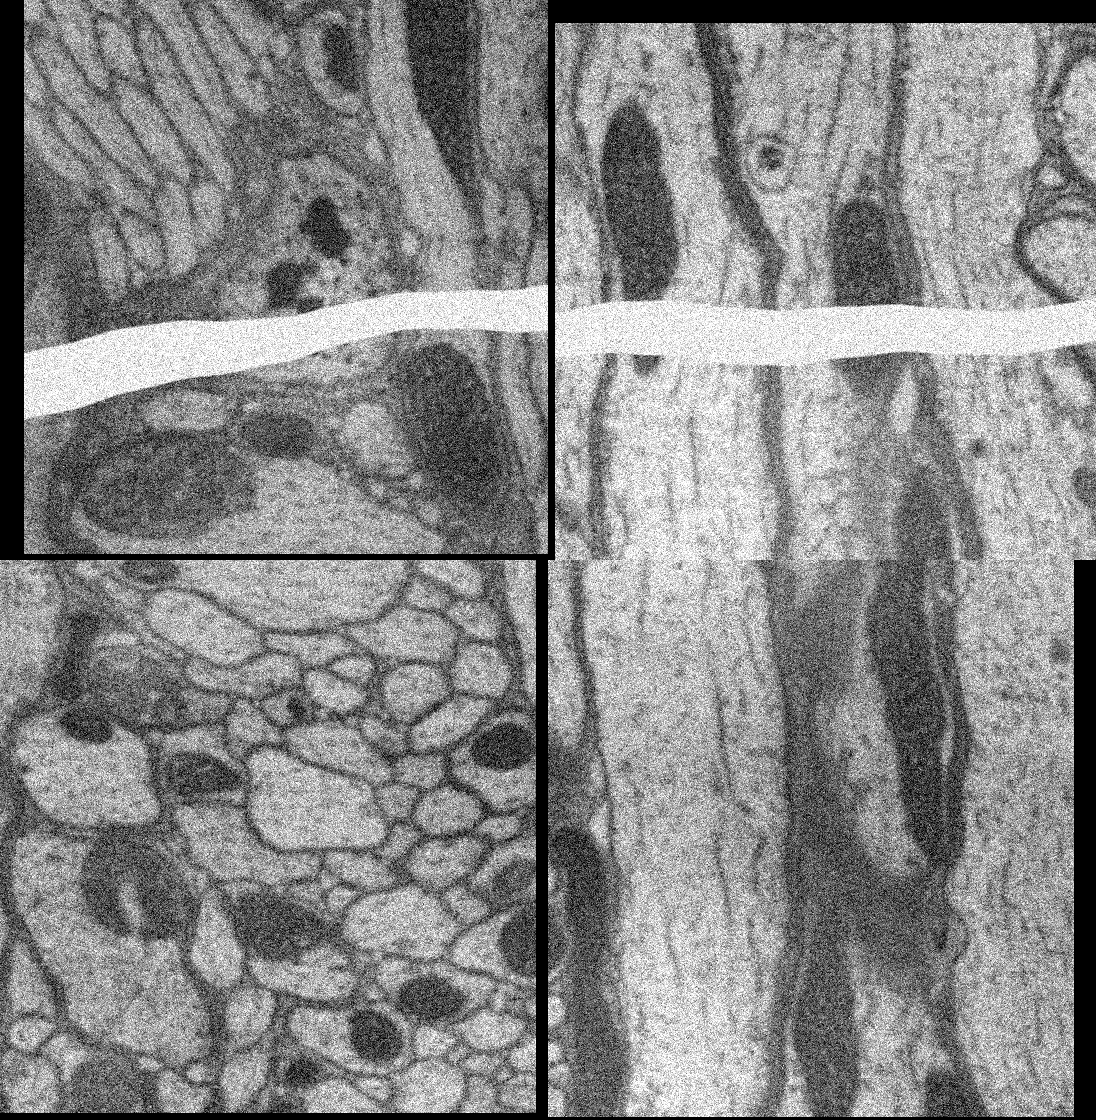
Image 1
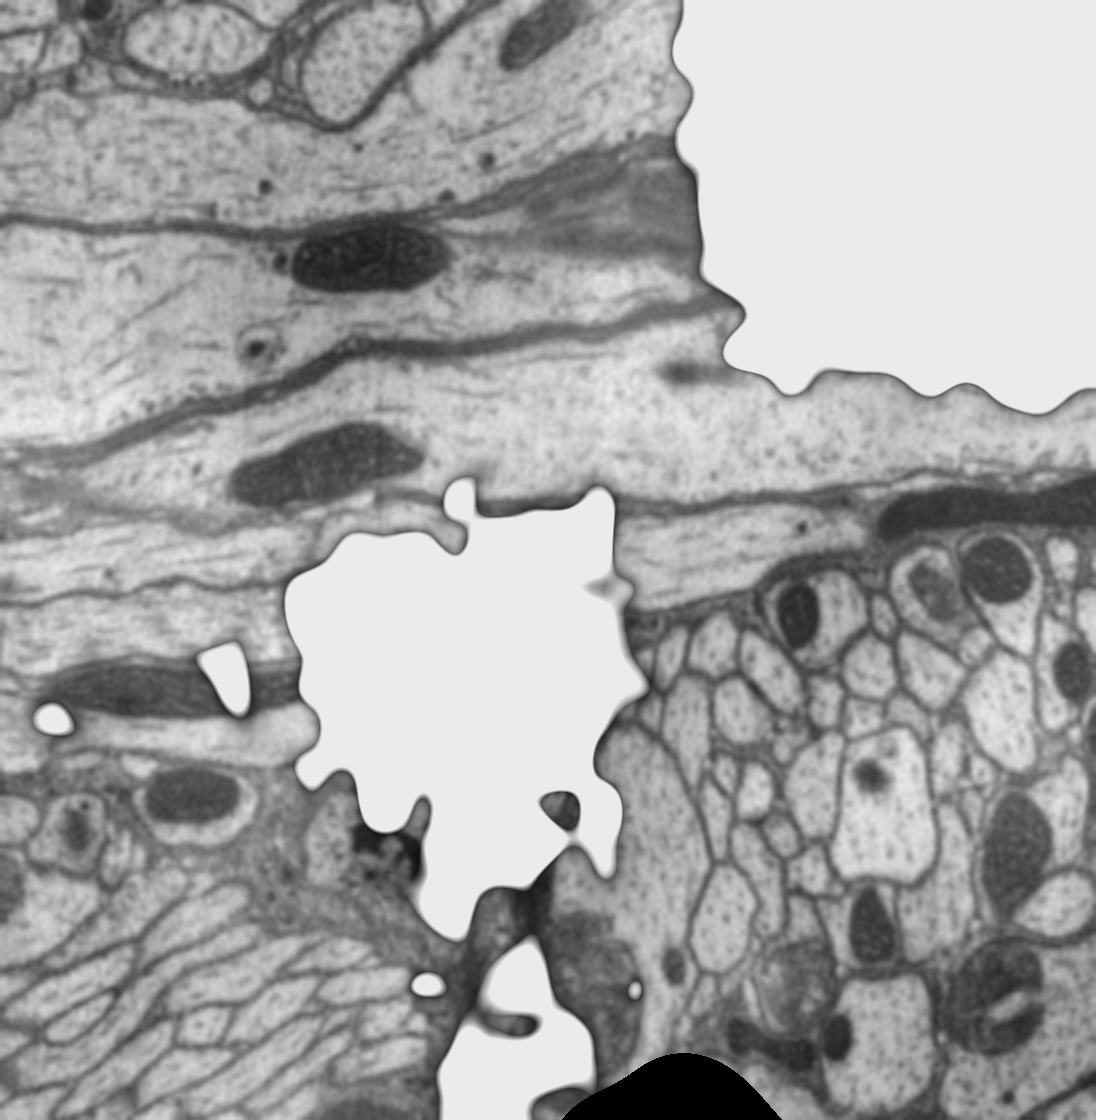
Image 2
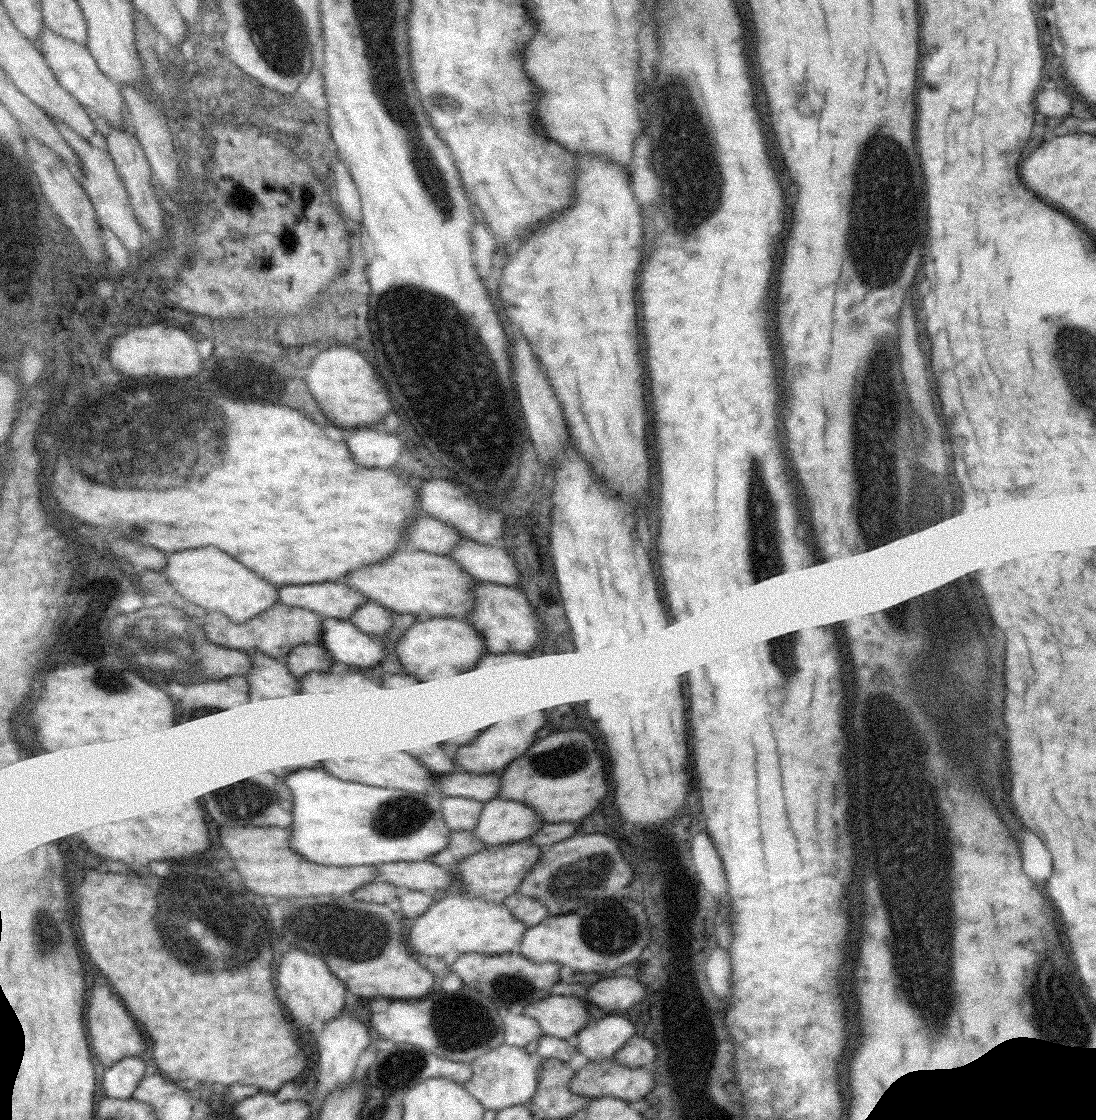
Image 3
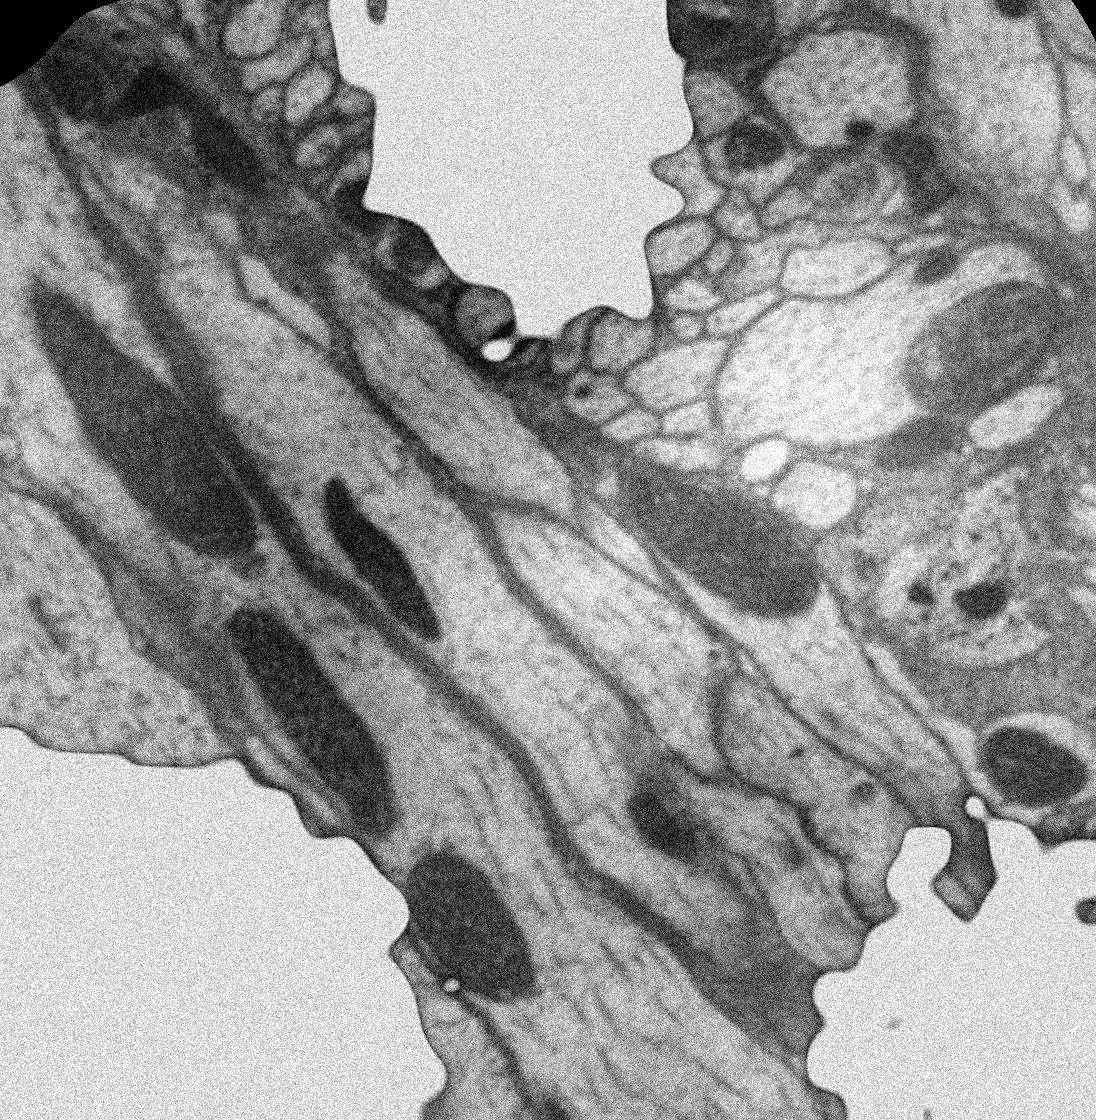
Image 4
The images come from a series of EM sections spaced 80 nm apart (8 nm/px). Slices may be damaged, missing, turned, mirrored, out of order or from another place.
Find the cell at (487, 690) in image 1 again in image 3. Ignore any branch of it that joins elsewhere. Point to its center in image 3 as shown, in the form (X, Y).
(507, 623)

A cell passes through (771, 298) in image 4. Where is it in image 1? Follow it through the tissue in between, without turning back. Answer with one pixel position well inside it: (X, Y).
(316, 650)

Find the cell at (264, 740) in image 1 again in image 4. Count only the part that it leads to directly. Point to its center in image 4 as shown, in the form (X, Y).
(737, 219)

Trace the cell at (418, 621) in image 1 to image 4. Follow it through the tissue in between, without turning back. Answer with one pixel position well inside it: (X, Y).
(681, 373)

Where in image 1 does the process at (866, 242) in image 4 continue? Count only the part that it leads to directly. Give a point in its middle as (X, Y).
(177, 617)

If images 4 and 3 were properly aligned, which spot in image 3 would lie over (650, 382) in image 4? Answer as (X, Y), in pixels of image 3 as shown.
(428, 590)

